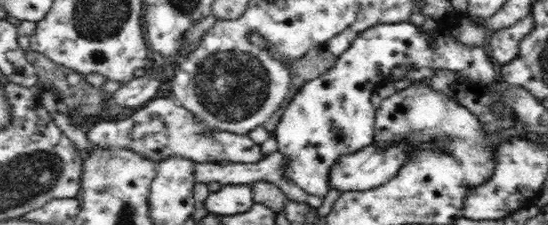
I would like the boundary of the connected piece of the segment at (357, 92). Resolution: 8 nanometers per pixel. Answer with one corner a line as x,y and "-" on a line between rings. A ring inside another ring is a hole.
382,23
367,28
364,32
355,35
351,46
337,57
336,64
315,80
306,82
289,102
282,112
277,130
273,133
277,140
277,151
283,153
283,177
287,181
297,184
307,194
325,197
330,188
331,167
340,156
359,152
362,148
373,143
374,120
376,109
371,105
371,91
381,85
391,75
393,69
407,65
415,65
417,69
427,67
434,70
447,70
455,75
461,75
473,83
489,85
499,78
496,72
496,62
490,57
486,47
467,47
452,40
449,32
443,32
439,25
434,31
423,32
421,28
391,28

